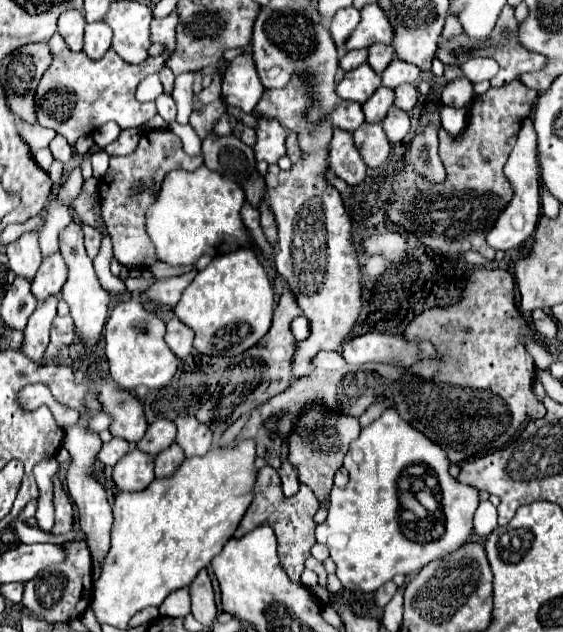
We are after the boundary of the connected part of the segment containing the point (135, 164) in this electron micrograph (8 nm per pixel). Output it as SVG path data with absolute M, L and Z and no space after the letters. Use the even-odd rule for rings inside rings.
M150 130L144 132L136 150L128 156L112 156L110 158L110 168L106 172L106 176L100 180L98 192L100 192L100 206L102 206L102 218L106 222L108 234L112 238L114 244L114 258L128 268L150 268L154 262L160 262L156 256L156 248L152 244L152 240L146 234L146 210L152 206L152 202L156 202L160 188L162 188L162 180L164 176L174 170L174 168L184 168L184 170L196 170L198 166L202 166L202 154L198 156L188 156L182 150L182 142L180 138L172 132L172 130Z

